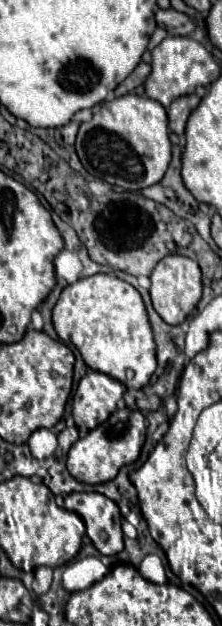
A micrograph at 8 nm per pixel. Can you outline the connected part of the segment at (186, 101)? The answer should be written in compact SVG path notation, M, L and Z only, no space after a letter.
M189 94L189 96L181 96L177 98L171 106L169 106L169 128L183 136L185 134L185 124L187 124L187 118L189 114L199 106L199 96L197 94Z

